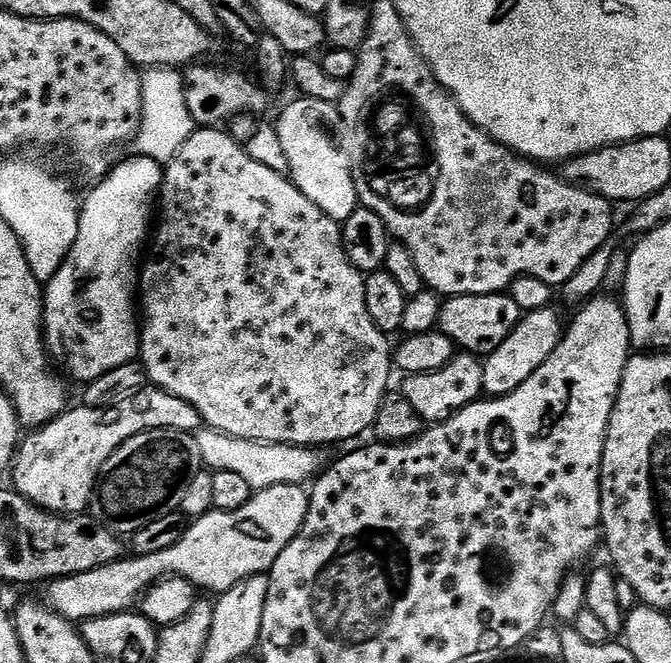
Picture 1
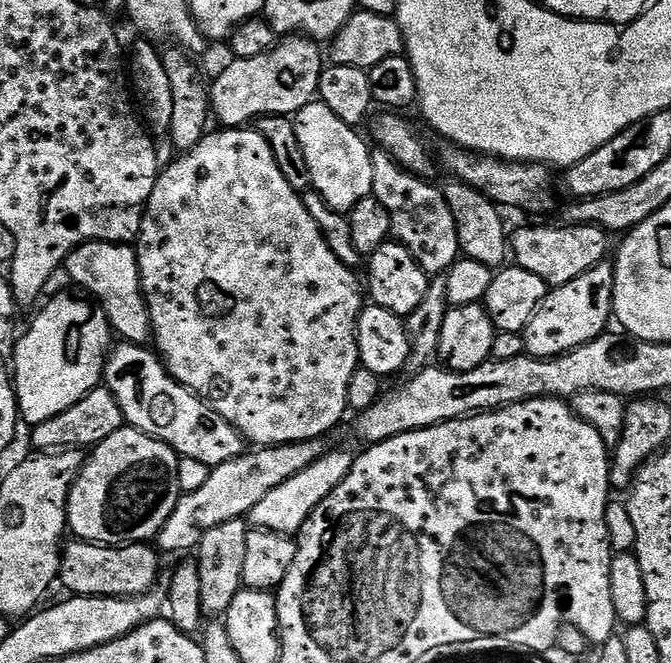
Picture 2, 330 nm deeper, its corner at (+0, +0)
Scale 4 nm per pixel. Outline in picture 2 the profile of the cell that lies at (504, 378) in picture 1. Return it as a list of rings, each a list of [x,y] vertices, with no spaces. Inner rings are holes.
[[[605,262],[586,270],[574,282],[566,282],[566,286],[553,288],[540,308],[530,318],[530,322],[524,328],[523,351],[530,356],[536,356],[545,360],[551,356],[565,356],[578,346],[589,344],[591,340],[597,340],[605,335],[604,328],[613,319],[612,299],[614,298],[614,267]]]

